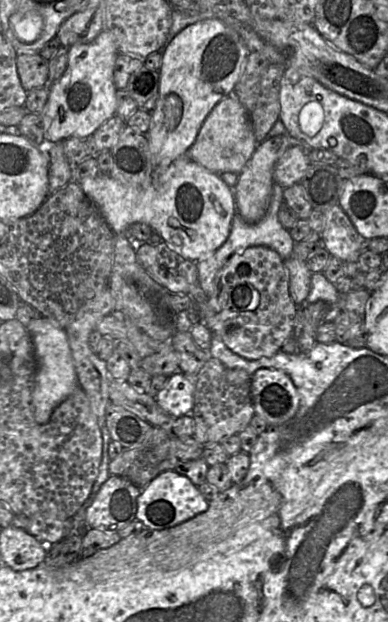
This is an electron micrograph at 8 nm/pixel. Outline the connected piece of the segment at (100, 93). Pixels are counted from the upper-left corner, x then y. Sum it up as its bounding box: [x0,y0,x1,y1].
[42,29,119,142]

